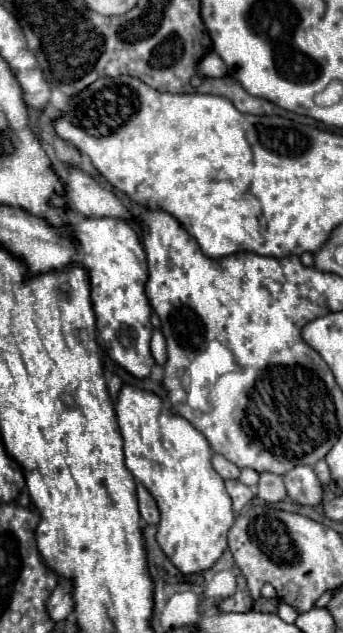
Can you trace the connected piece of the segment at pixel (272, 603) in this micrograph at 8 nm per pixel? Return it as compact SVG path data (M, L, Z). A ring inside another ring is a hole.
M260 597L258 601L254 601L254 611L276 613L278 611L278 599L264 599L264 597Z

